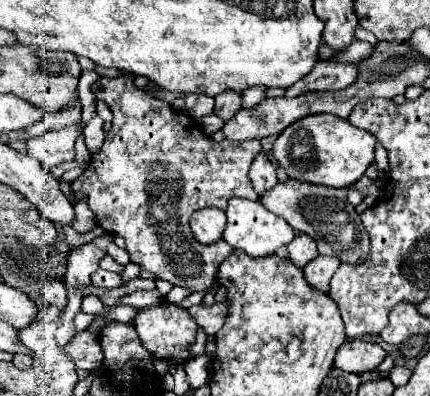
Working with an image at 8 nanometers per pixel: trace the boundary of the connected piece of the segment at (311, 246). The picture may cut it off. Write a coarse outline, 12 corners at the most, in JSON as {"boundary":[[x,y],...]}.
{"boundary":[[302,232],[288,244],[290,262],[304,268],[318,256],[314,240]]}

